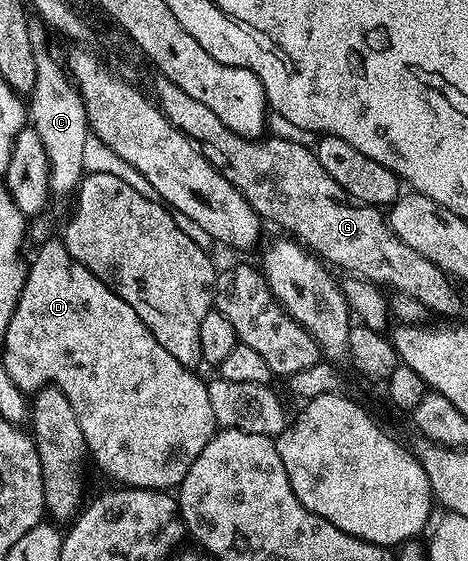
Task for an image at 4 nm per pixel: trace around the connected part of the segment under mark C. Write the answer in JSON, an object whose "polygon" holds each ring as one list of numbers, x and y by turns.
{"polygon":[[39,21,29,22,28,33,32,42,34,55,34,89,27,104,26,111,30,116,30,125,42,137,42,149,46,149,48,158,48,185,53,192,71,196,80,186,80,180,85,174,82,163,82,153,90,136,86,109,79,91,76,90,65,68,48,52,44,44,46,28]]}

